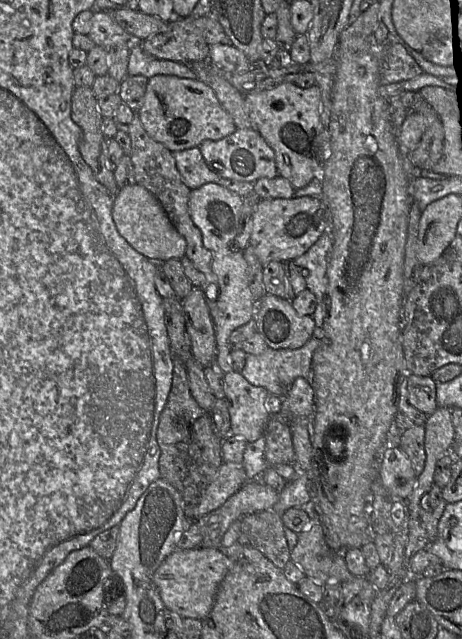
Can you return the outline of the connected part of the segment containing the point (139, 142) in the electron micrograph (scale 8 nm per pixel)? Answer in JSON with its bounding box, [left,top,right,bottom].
[128,112,219,301]

